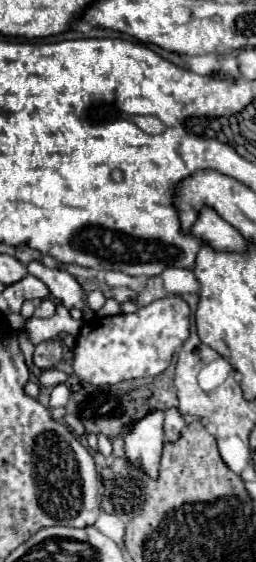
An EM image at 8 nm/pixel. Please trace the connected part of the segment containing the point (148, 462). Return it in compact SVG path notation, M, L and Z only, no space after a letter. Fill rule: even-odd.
M156 410L154 414L148 414L126 434L124 444L126 444L126 458L130 464L150 478L158 478L158 466L160 466L160 456L164 448L164 414Z

